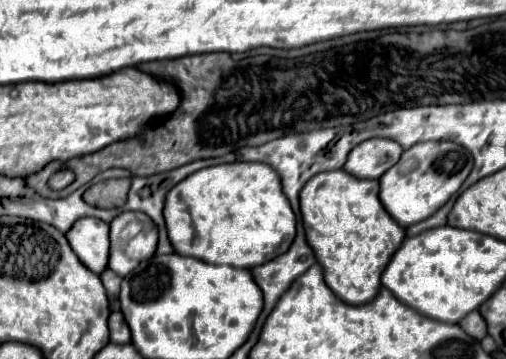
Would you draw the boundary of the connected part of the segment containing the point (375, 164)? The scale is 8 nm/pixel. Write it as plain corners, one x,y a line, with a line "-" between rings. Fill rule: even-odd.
369,139
349,153
343,169
357,179
379,179
399,161
401,153
401,145
393,139

